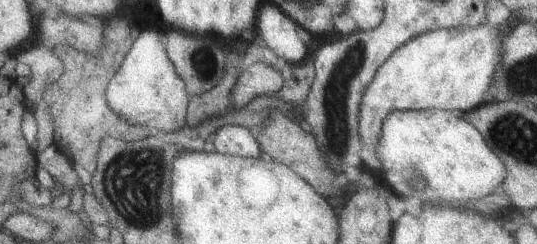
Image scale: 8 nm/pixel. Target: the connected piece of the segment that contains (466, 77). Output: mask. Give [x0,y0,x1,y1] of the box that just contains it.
[359,27,507,145]

